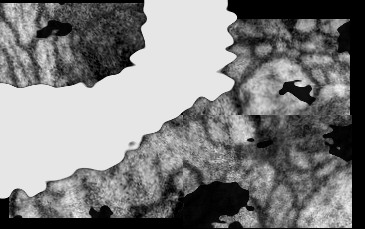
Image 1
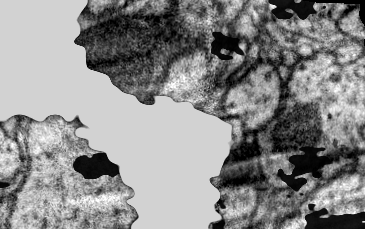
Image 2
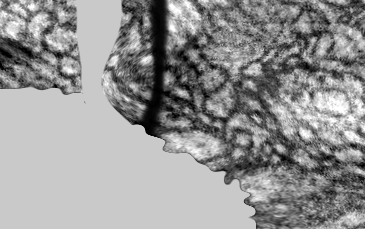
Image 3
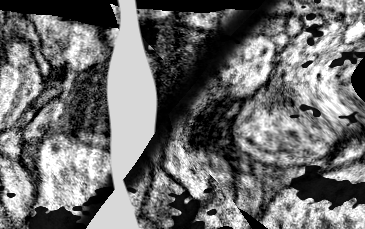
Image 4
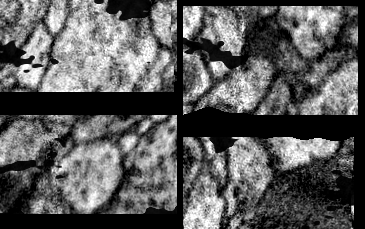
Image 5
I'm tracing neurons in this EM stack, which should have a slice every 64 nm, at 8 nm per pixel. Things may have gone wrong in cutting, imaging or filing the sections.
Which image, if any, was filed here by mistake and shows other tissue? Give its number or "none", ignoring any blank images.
3

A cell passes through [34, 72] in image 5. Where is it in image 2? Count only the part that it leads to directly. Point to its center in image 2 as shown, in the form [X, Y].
[6, 151]

